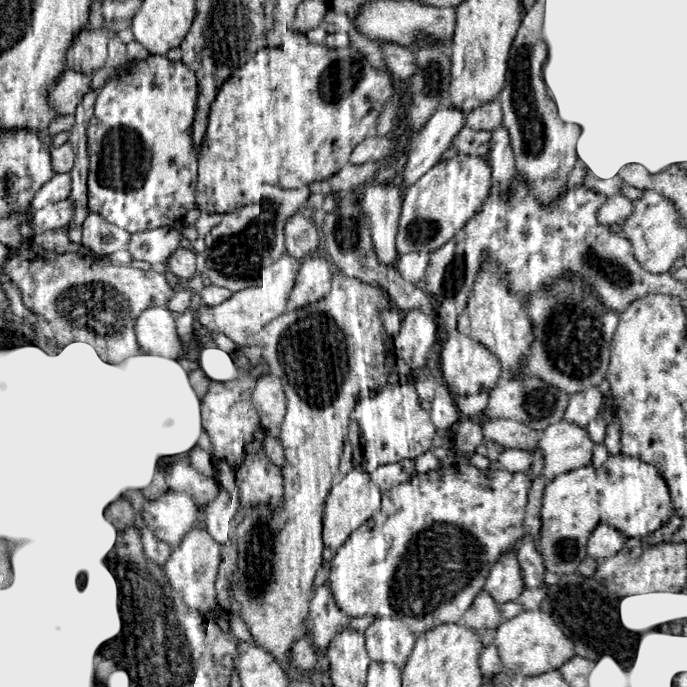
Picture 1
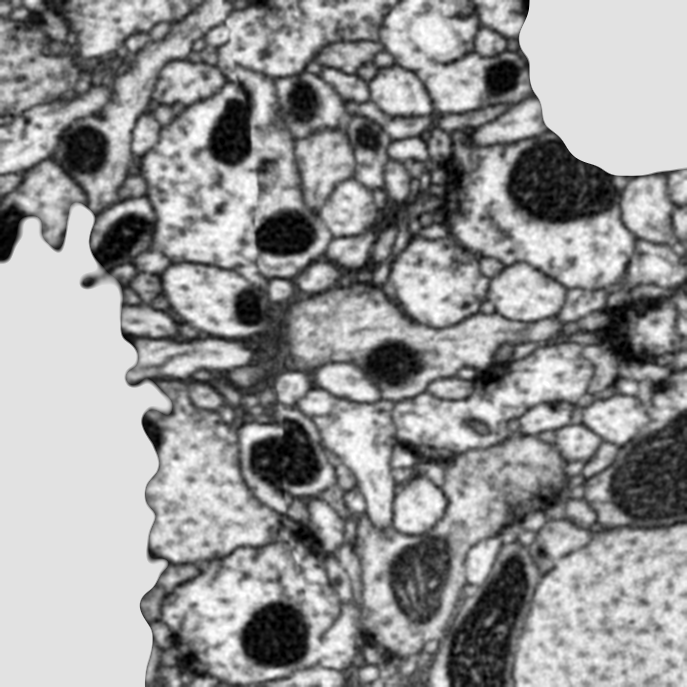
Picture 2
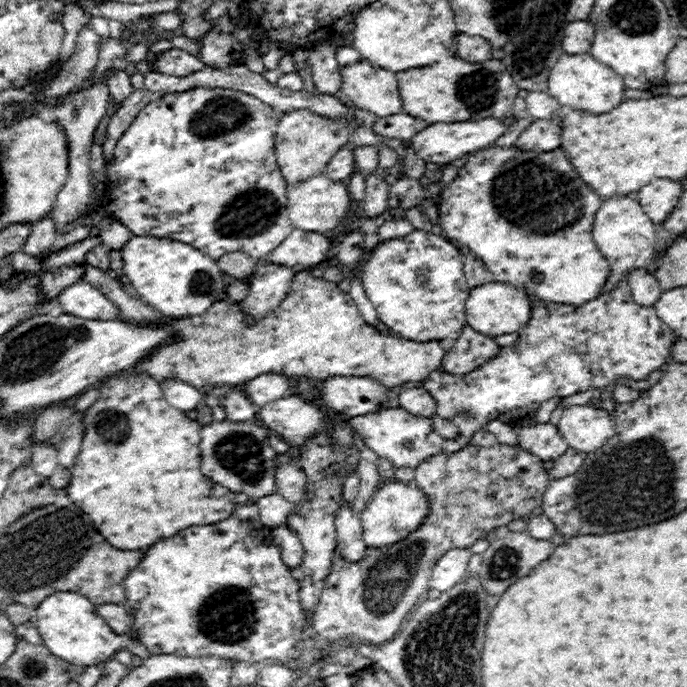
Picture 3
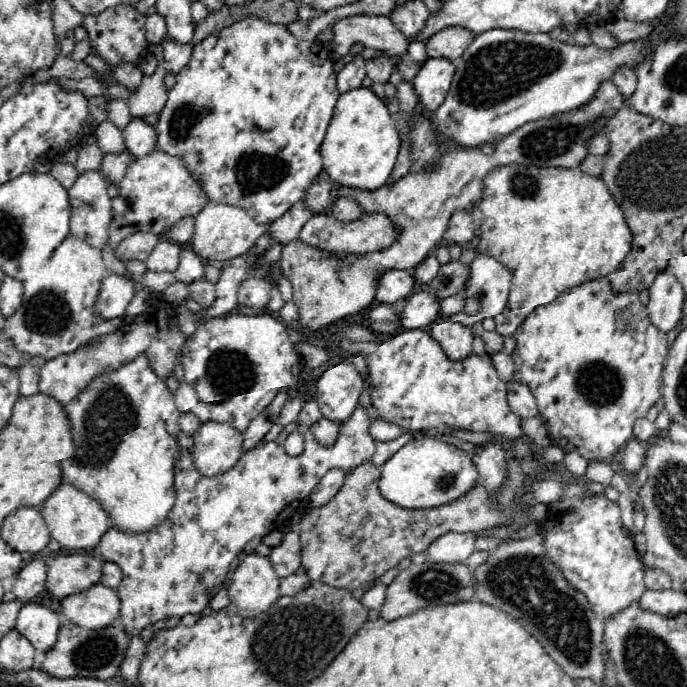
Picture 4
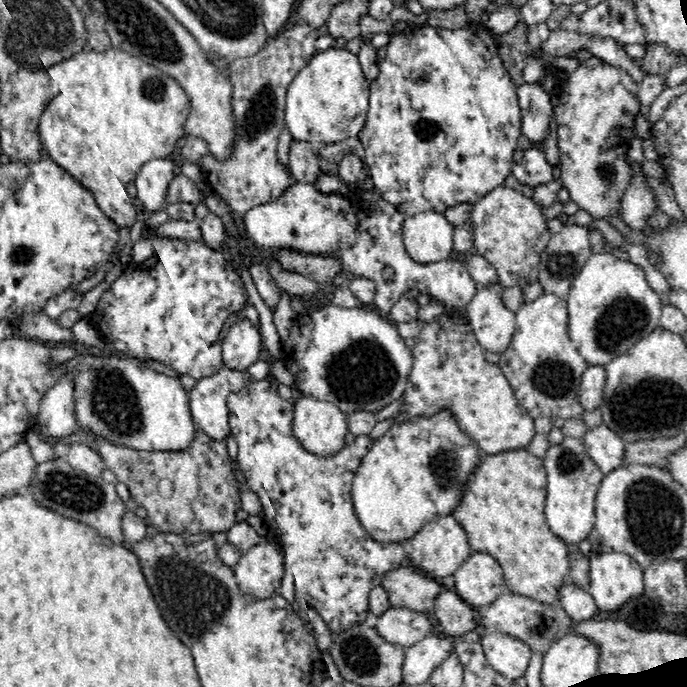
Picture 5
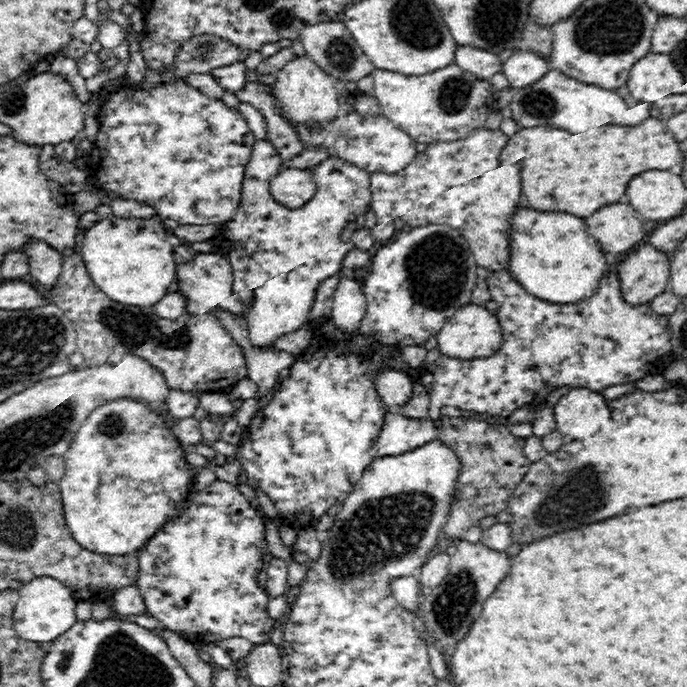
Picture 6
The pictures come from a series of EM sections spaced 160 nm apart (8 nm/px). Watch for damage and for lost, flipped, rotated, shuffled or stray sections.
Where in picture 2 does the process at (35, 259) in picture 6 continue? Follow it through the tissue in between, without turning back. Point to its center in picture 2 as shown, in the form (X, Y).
(94, 150)

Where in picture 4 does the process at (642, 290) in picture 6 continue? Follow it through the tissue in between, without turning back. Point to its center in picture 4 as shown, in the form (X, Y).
(68, 574)

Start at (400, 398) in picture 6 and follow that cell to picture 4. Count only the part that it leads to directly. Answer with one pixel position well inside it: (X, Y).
(339, 388)

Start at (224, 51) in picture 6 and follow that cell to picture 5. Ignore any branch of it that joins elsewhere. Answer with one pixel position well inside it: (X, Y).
(535, 107)

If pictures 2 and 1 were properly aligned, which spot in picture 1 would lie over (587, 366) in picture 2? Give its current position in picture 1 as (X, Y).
(258, 537)

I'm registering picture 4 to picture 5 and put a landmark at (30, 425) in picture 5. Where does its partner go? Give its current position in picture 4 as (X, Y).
(520, 536)

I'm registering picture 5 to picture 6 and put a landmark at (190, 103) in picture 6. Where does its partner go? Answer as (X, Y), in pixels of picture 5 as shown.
(492, 120)

